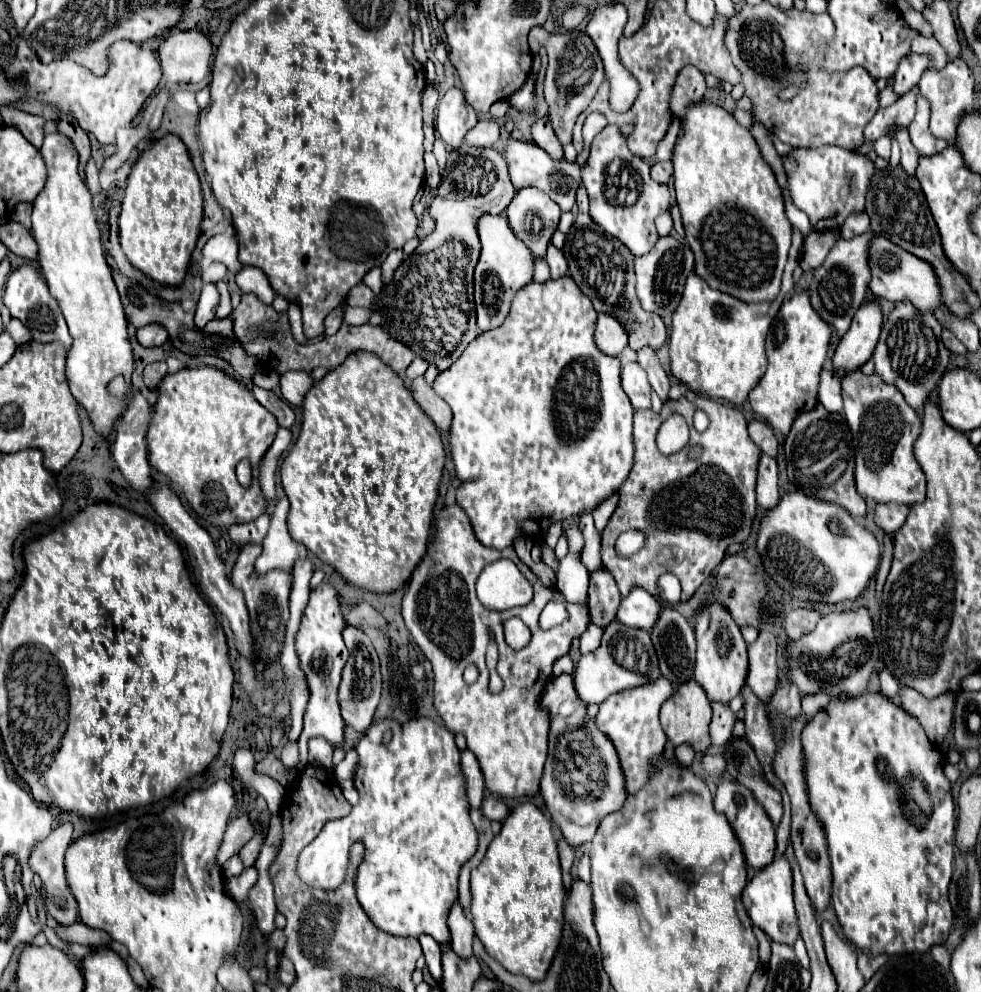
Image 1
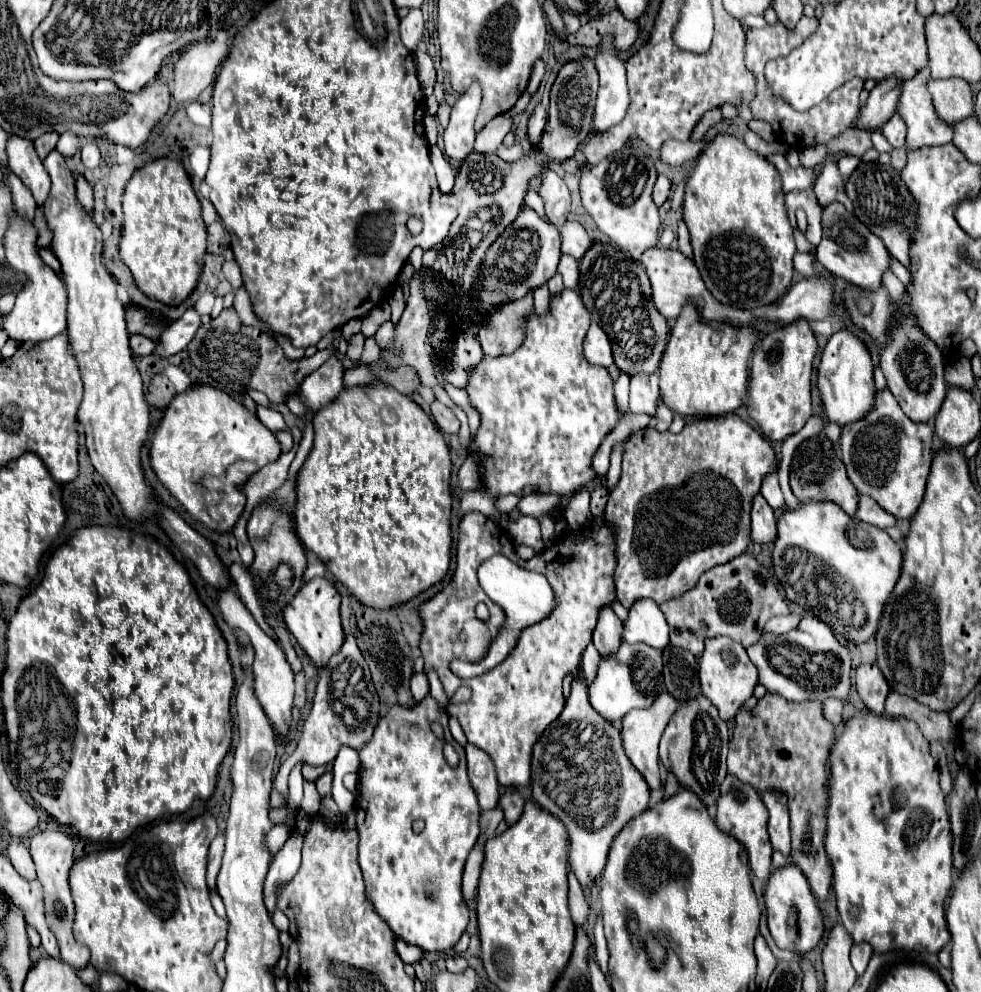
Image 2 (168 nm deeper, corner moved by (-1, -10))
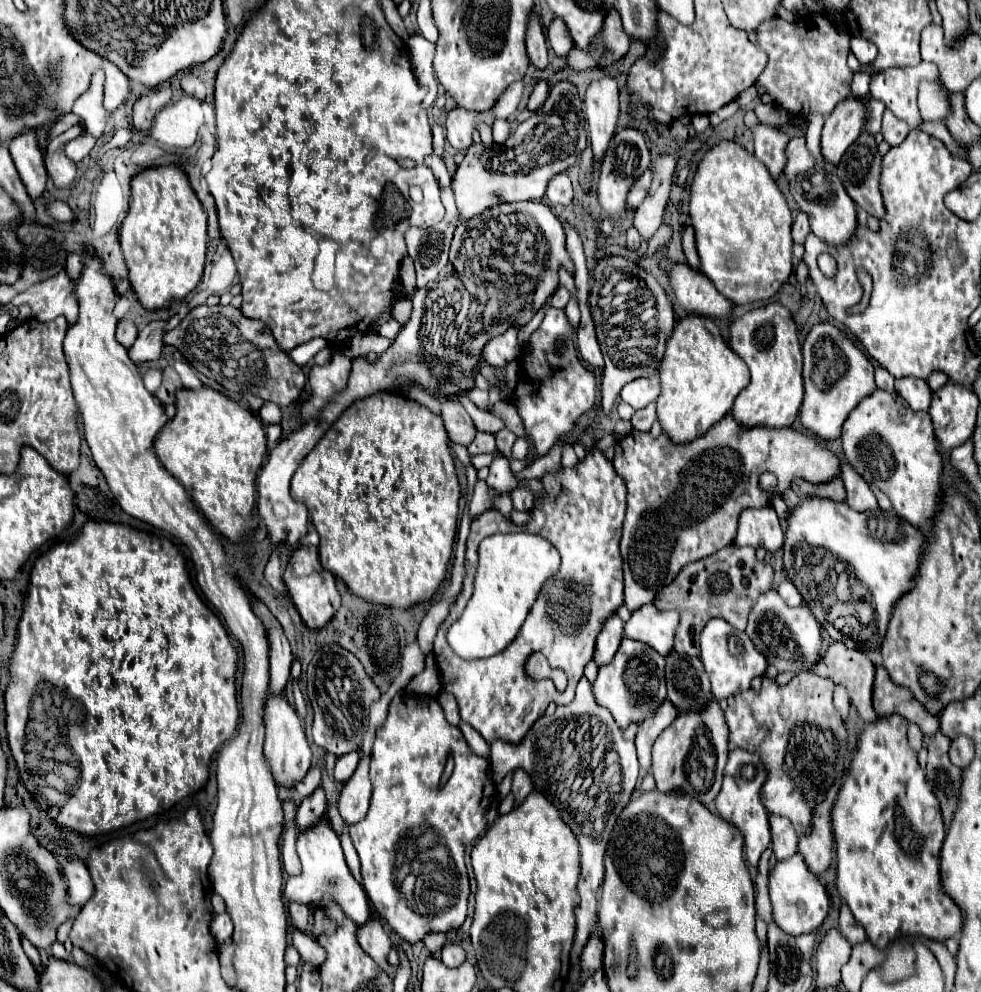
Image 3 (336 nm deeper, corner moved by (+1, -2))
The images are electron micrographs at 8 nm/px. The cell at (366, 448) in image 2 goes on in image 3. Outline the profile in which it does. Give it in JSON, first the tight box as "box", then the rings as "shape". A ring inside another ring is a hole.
{"box":[291,392,461,608],"shape":[[[377,392],[355,400],[297,468],[291,496],[307,506],[319,532],[321,566],[339,576],[353,594],[393,608],[433,598],[451,558],[461,490],[443,422],[423,404],[395,392]]]}

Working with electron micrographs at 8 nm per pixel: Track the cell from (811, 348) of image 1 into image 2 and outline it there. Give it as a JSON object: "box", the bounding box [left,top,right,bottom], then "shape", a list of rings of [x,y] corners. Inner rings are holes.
{"box":[747,320,817,440],"shape":[[[805,320],[765,332],[753,350],[747,412],[769,440],[785,440],[797,434],[811,416],[811,374],[817,356],[817,340]]]}

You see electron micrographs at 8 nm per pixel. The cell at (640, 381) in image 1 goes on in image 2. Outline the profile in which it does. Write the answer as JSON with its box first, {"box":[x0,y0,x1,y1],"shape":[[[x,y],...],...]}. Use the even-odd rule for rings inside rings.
{"box":[629,374,659,416],"shape":[[[643,374],[631,378],[629,410],[635,414],[653,416],[659,400],[659,374]]]}

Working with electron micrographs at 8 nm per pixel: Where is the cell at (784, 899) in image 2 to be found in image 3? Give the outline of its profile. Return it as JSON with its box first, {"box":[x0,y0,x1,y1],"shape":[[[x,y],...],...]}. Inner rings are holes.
{"box":[769,854,829,936],"shape":[[[801,854],[775,864],[769,876],[769,896],[773,904],[773,920],[789,936],[801,936],[817,930],[829,912],[829,898],[825,894],[825,888],[817,880],[817,876],[809,872],[805,862],[801,860]]]}

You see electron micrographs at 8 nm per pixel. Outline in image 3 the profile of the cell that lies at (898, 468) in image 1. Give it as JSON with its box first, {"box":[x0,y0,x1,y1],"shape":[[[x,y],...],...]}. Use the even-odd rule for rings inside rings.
{"box":[841,390,943,526],"shape":[[[875,390],[849,414],[843,424],[841,440],[845,460],[863,476],[865,482],[875,484],[883,494],[887,494],[901,520],[925,526],[933,518],[941,494],[943,466],[927,412],[913,412],[897,392]]]}

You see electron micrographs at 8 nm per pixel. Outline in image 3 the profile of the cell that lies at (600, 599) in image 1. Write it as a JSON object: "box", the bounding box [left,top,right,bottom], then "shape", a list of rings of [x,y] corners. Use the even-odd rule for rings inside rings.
{"box":[593,614,623,666],"shape":[[[613,614],[609,616],[609,620],[605,622],[601,634],[597,636],[597,644],[595,644],[595,656],[593,660],[603,666],[603,664],[609,664],[621,644],[621,638],[623,638],[623,620]]]}

